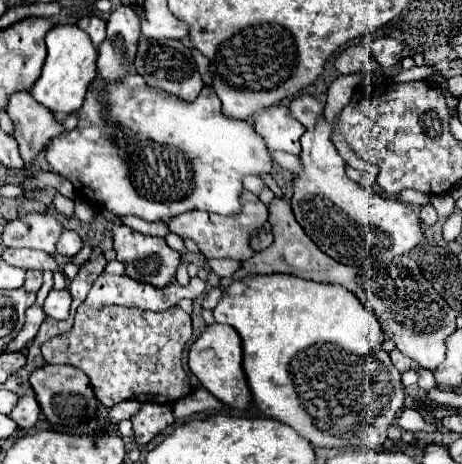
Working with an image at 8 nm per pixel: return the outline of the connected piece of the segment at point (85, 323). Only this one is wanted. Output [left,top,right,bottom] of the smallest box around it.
[41,305,191,407]

